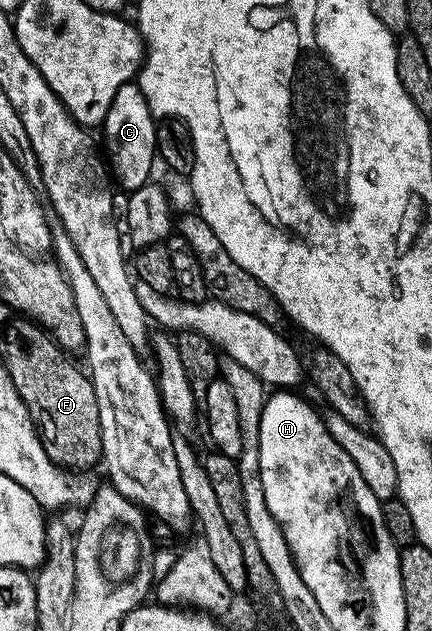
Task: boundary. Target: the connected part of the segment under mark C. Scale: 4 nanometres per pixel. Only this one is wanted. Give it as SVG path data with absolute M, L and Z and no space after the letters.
M129 82L124 84L123 87L115 93L115 99L112 100L111 107L108 108L108 113L105 116L105 120L102 121L101 131L103 131L103 137L105 139L105 145L103 141L103 147L105 147L107 161L114 175L120 183L118 185L122 190L126 192L133 192L139 187L146 185L150 182L149 177L153 169L153 161L156 162L156 118L150 111L150 107L147 106L146 96L143 95L141 88L136 82Z

